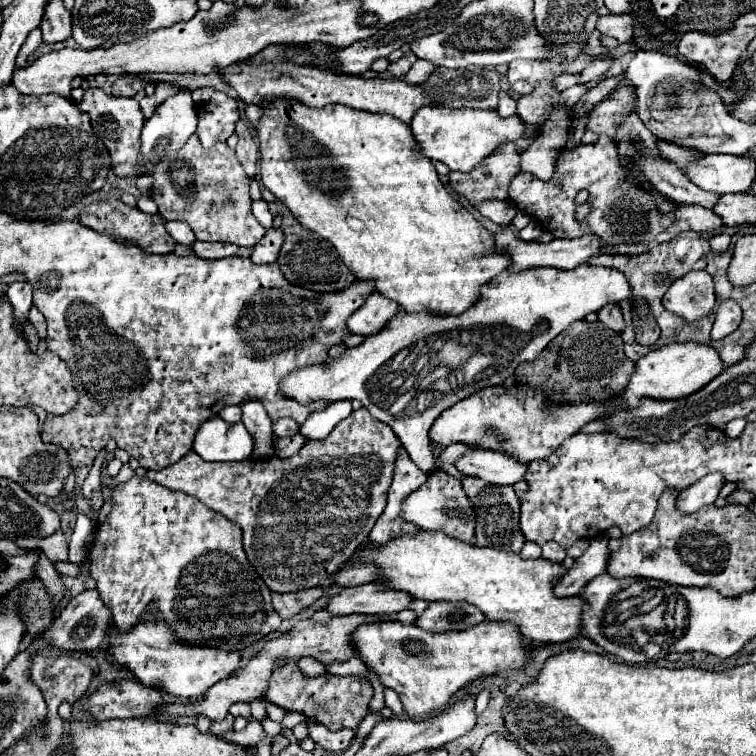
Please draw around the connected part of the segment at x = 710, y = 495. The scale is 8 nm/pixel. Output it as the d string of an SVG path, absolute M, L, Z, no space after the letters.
M710 473L706 477L702 477L698 483L694 483L692 487L688 487L686 491L680 493L678 507L684 513L692 513L704 505L712 505L718 499L724 483L726 483L726 479L722 479L722 475L718 475L718 473Z

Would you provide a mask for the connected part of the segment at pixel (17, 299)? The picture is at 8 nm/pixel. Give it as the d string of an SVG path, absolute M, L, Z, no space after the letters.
M12 283L6 291L6 297L12 305L18 327L24 327L24 323L28 321L30 307L32 307L32 287L28 283Z

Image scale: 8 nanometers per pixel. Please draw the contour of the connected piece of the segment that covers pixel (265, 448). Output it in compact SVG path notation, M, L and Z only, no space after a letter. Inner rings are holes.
M252 399L240 407L242 407L242 423L246 425L246 429L252 433L252 437L256 441L256 449L254 449L252 457L262 459L262 457L274 455L272 421L266 415L266 409L262 407L262 403L258 403L258 399Z

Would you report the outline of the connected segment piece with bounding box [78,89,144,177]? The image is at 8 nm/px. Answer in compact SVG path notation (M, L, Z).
M88 89L78 107L90 115L96 135L102 139L104 147L110 149L112 171L118 177L140 175L142 167L138 167L138 151L140 151L140 131L144 127L144 115L138 107L138 101L134 97L126 99L126 97L106 95L102 89Z

